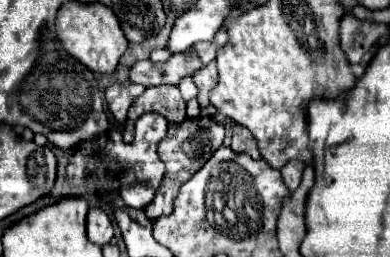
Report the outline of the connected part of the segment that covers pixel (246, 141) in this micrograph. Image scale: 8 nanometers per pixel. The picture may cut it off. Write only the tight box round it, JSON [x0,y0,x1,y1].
[230,125,260,159]

